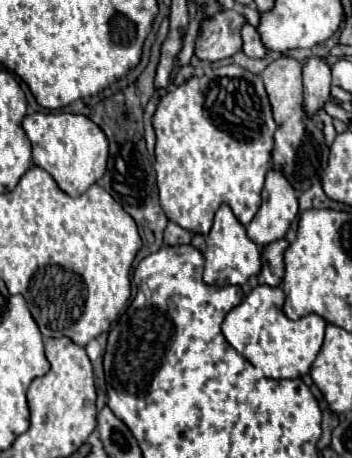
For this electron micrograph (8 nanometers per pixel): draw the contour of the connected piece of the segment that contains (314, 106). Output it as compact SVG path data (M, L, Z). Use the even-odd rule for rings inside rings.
M322 58L304 60L304 112L308 118L328 102L330 96L330 66Z

